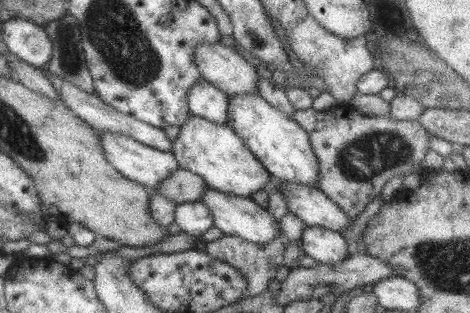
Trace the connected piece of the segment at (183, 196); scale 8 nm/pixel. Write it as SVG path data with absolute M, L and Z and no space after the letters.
M178 168L175 173L163 179L157 187L149 189L150 194L158 193L177 204L199 200L208 185L195 173Z

